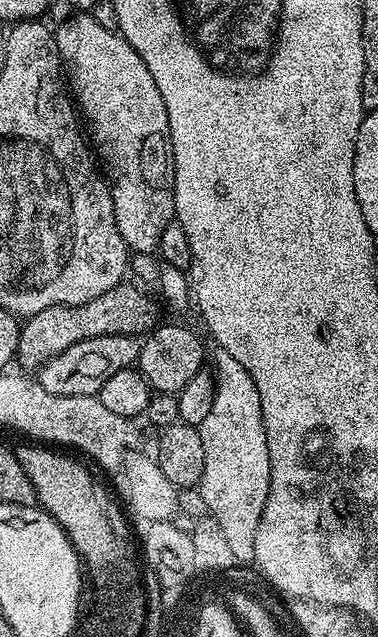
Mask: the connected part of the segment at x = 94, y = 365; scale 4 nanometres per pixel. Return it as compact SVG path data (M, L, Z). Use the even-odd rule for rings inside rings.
M103 335L78 341L39 368L38 381L46 393L99 396L102 385L106 385L114 373L132 367L139 360L140 345L141 340L130 335Z

